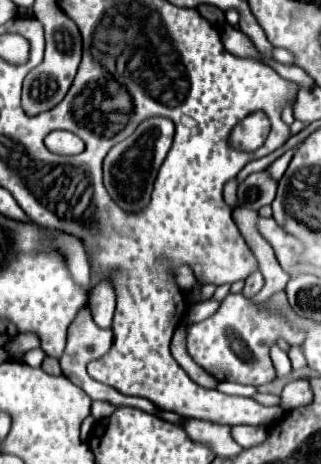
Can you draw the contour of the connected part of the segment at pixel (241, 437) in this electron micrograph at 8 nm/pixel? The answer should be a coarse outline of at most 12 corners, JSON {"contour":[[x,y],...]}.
{"contour":[[231,427],[231,437],[241,447],[265,441],[267,427]]}

